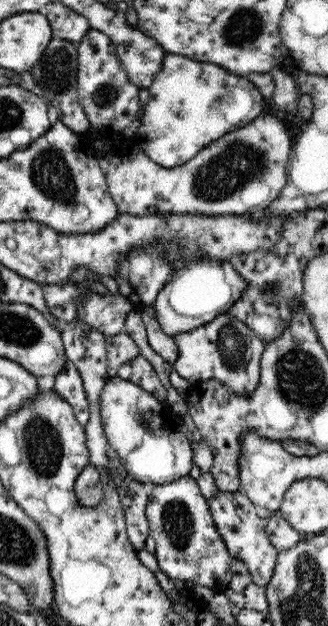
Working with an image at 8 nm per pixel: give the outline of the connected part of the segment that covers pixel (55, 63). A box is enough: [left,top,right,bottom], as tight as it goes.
[34,37,91,135]

